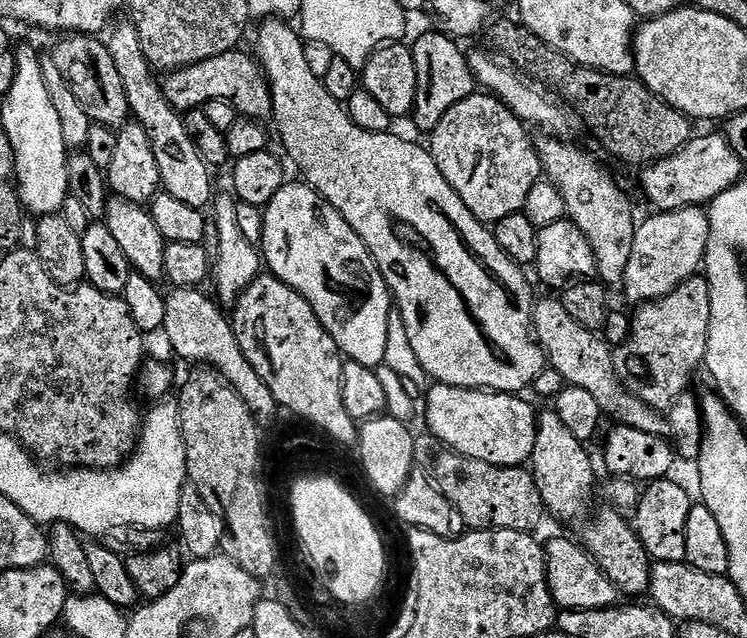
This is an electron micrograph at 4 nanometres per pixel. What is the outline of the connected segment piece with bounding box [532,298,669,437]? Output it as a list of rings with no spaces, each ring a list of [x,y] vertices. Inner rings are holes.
[[[559,298],[535,301],[532,309],[532,331],[536,343],[544,349],[547,363],[558,374],[562,374],[565,385],[569,388],[587,390],[598,402],[605,417],[611,418],[616,424],[625,424],[634,430],[642,430],[645,434],[667,437],[669,435],[669,417],[656,408],[644,404],[633,392],[625,388],[618,378],[612,361],[612,348],[607,340],[597,333],[586,330],[586,326],[578,326],[574,318],[562,306]]]

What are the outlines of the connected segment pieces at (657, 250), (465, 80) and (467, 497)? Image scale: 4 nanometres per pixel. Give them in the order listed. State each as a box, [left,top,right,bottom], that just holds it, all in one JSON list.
[[622,207,710,306],[411,30,478,134],[414,434,546,532]]

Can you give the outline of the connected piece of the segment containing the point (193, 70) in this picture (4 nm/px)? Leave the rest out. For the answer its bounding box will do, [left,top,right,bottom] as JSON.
[162,50,272,122]

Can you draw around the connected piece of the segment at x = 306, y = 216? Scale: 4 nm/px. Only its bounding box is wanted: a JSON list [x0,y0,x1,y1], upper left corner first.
[262,182,394,369]

